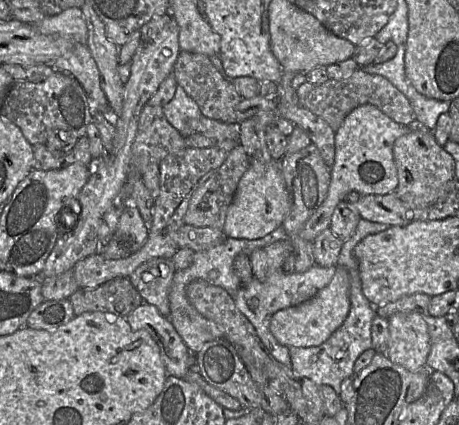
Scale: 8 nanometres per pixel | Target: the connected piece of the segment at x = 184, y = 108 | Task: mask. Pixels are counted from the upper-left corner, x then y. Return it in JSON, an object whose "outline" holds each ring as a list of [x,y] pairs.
{"outline":[[[178,84],[173,99],[162,109],[170,125],[177,129],[184,138],[194,133],[189,121],[204,116],[197,103]]]}

